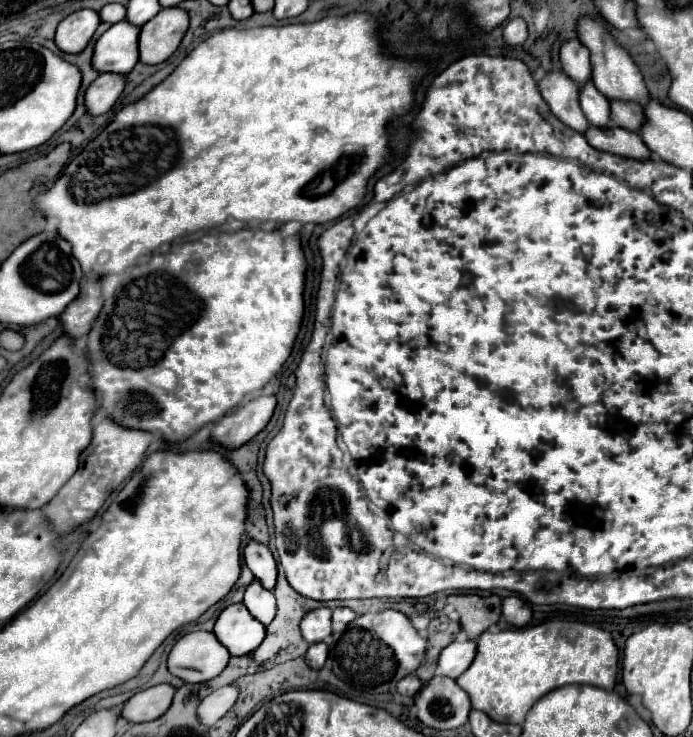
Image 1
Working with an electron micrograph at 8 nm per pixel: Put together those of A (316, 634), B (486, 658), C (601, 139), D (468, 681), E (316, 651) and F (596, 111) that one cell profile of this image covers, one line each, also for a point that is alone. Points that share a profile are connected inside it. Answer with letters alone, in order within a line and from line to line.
A
B D
C
E
F

